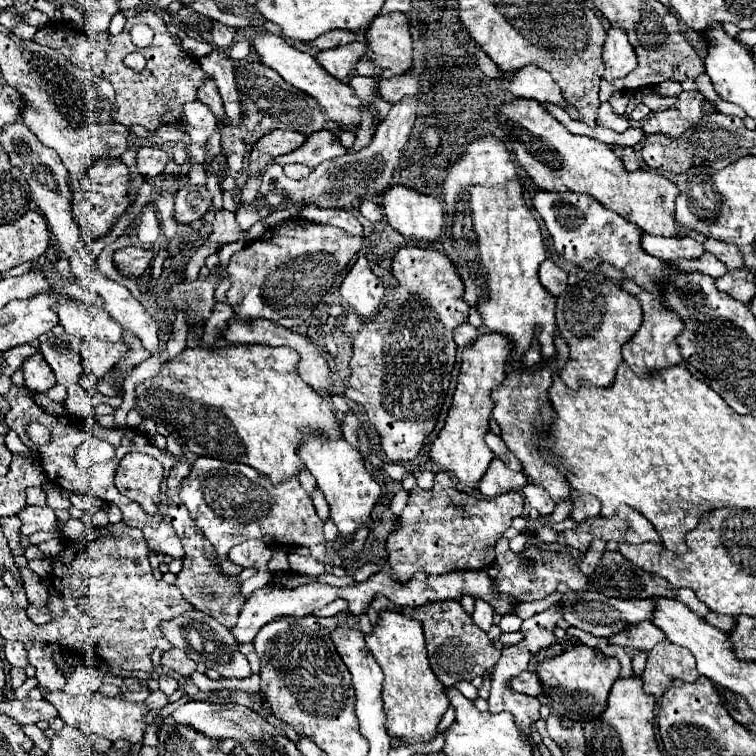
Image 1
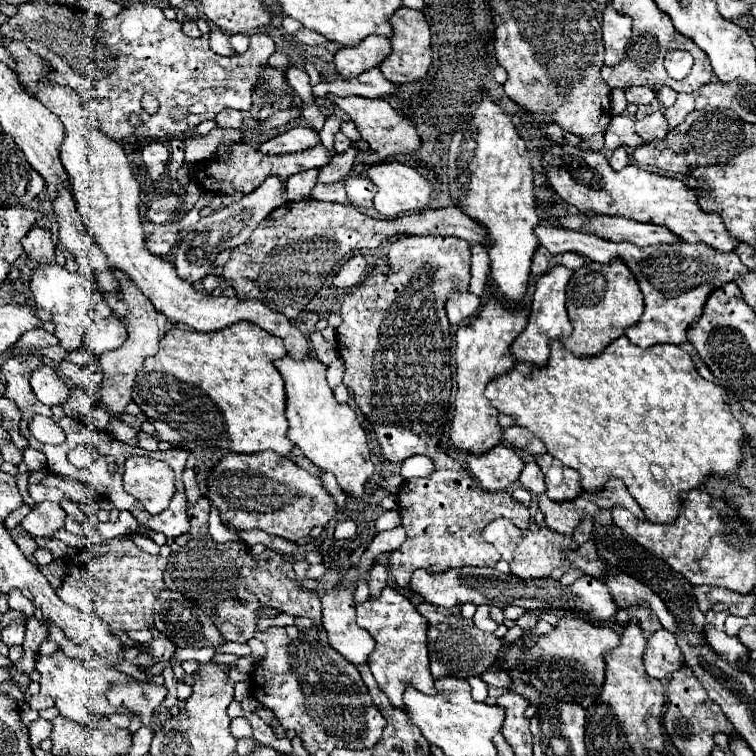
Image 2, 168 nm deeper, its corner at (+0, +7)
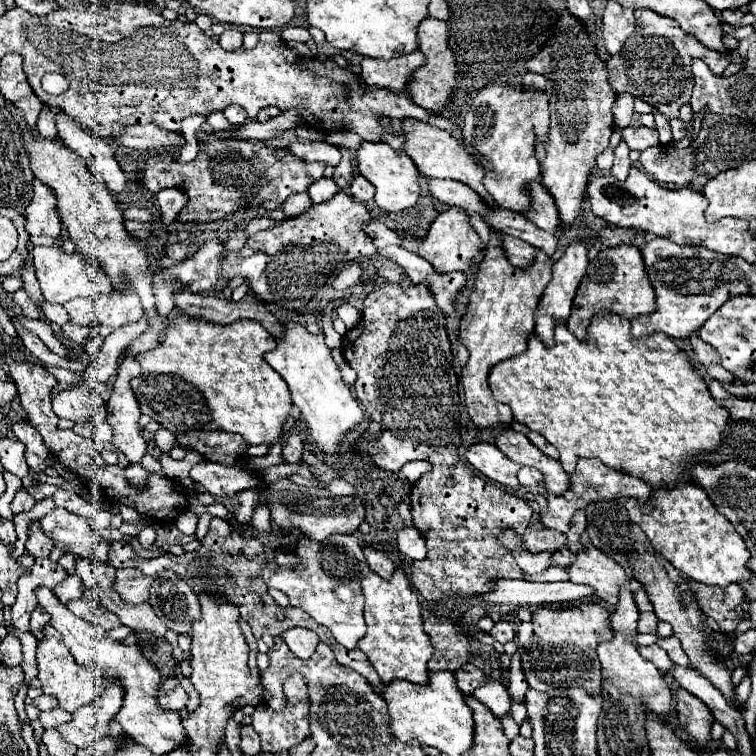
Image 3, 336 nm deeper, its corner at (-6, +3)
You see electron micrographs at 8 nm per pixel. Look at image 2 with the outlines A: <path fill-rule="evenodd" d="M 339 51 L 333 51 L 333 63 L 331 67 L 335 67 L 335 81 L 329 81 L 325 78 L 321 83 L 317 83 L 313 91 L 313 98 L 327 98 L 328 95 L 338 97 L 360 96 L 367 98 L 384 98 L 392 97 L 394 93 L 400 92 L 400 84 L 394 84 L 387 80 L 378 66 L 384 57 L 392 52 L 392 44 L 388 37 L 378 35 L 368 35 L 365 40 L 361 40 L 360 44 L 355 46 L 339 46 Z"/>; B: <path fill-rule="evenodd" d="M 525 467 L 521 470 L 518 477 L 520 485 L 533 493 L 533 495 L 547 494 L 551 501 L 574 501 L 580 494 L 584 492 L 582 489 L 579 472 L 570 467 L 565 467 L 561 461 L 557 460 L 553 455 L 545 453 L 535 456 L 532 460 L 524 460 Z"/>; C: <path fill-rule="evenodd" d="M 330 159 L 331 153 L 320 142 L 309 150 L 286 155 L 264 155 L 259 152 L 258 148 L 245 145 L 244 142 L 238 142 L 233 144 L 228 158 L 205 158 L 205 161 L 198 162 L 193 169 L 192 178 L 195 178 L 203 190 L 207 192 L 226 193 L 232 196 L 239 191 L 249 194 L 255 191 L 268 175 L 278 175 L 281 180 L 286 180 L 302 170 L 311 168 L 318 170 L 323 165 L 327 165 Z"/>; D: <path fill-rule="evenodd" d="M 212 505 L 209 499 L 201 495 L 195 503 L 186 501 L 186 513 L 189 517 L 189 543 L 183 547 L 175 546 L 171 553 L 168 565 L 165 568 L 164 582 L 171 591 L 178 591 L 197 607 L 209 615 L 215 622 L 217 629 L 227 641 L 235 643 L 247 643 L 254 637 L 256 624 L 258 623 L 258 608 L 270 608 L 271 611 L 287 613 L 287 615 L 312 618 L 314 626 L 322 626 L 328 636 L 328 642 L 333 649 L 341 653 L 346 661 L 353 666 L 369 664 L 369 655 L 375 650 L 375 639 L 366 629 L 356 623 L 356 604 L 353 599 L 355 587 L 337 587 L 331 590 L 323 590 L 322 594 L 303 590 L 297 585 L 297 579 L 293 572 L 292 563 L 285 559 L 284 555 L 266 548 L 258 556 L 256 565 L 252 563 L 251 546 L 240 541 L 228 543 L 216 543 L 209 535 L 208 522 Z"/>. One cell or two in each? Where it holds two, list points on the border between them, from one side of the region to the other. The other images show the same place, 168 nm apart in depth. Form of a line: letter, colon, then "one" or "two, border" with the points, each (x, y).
A: two, border (377, 68), (368, 68), (350, 78), (336, 76)
B: two, border (533, 459), (543, 475), (546, 493)
C: one
D: two, border (320, 594), (321, 610), (322, 625)

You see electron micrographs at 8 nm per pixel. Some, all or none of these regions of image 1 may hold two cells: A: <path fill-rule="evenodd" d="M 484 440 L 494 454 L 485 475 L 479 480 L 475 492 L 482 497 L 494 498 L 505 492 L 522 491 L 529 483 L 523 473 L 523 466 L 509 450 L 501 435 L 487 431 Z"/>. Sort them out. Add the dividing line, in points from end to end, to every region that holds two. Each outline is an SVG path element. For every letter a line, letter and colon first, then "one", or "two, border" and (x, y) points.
A: two, border (494, 457), (498, 457), (512, 469), (522, 471)

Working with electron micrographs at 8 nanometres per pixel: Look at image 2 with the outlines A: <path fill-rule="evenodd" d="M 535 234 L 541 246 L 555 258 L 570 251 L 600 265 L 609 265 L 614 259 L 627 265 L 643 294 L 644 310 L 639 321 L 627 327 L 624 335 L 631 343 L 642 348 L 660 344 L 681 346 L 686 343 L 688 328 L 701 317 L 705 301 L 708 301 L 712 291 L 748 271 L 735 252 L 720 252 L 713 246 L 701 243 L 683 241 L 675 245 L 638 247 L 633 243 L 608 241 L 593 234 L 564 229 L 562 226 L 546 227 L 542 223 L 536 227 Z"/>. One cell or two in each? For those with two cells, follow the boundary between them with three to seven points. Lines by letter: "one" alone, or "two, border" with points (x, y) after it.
A: one

